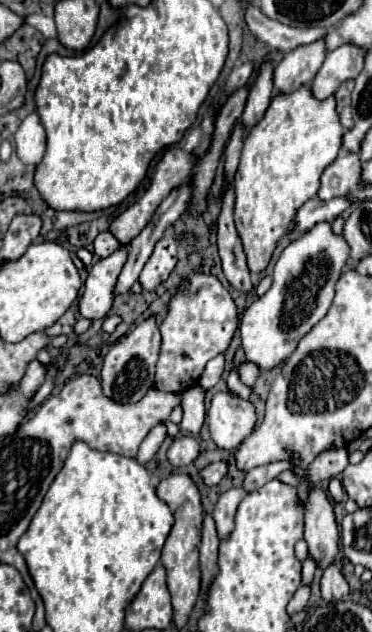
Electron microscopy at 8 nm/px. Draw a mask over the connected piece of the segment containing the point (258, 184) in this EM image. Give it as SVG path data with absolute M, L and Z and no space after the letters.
M305 84L289 94L275 94L265 116L247 132L241 162L235 174L235 226L243 240L243 248L247 254L247 264L253 274L259 274L267 268L271 254L277 246L277 240L291 232L293 216L301 204L313 198L319 190L321 172L337 158L343 138L343 126L339 122L339 114L335 110L335 98L329 96L319 100L313 96L311 86Z

